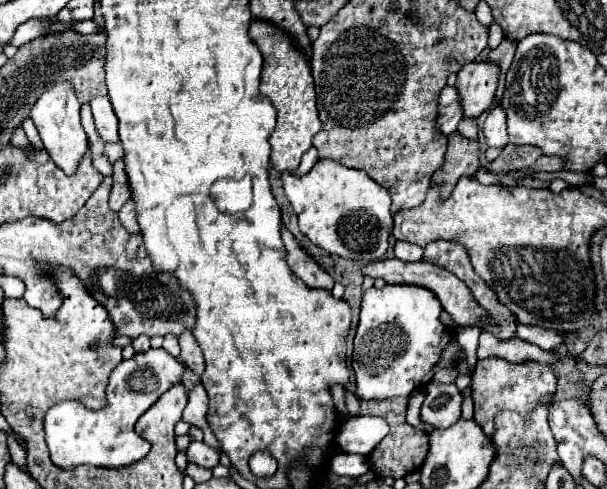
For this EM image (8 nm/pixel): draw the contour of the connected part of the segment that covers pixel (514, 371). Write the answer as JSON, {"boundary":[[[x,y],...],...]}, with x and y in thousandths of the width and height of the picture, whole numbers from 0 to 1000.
{"boundary":[[[807,728],[801,736],[787,736],[778,765],[778,814],[781,814],[781,859],[794,871],[801,892],[814,888],[814,851],[824,838],[843,838],[857,851],[870,851],[890,826],[893,810],[913,806],[916,769],[909,753],[886,748],[886,740],[843,744],[830,732]]]}

